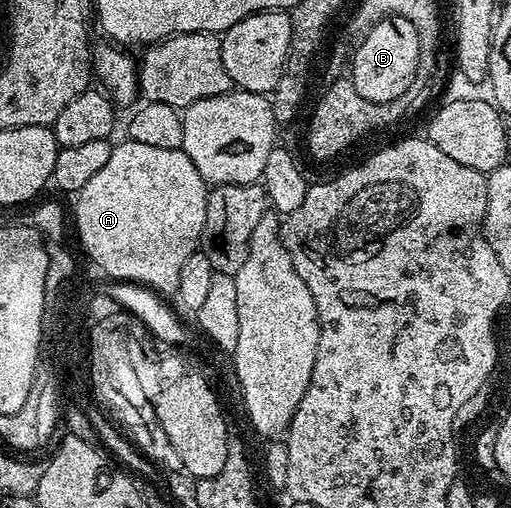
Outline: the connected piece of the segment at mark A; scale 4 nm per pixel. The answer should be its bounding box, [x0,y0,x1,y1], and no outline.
[75,140,209,296]

